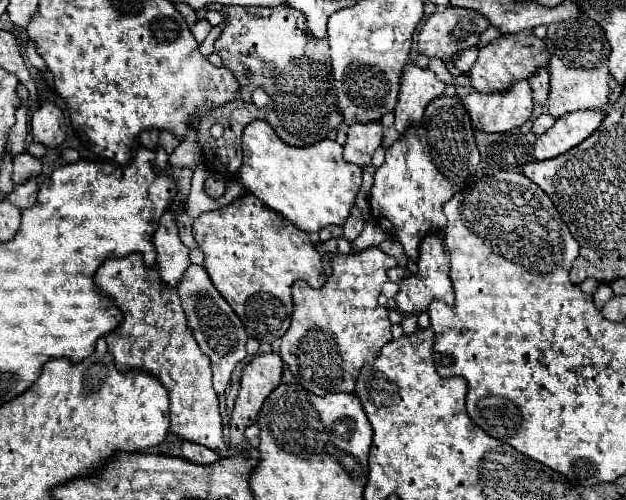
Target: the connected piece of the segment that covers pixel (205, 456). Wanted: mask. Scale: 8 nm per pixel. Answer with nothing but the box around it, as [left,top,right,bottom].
[182,441,220,465]

